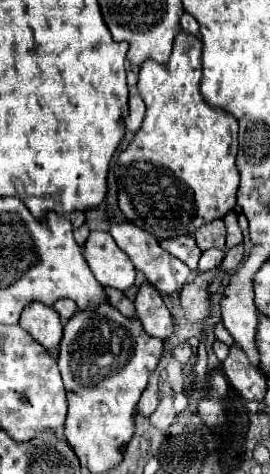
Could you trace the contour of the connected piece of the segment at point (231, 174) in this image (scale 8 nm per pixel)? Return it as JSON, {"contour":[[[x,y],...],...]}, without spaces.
{"contour":[[[181,31],[175,37],[173,53],[167,65],[147,59],[141,65],[137,89],[147,105],[147,113],[141,129],[135,133],[127,149],[117,157],[121,169],[117,201],[121,213],[137,227],[153,233],[159,239],[193,233],[197,227],[221,219],[235,207],[235,193],[239,187],[239,175],[235,169],[237,155],[237,119],[219,109],[211,109],[199,91],[203,75],[201,67],[203,43],[199,37]]]}

